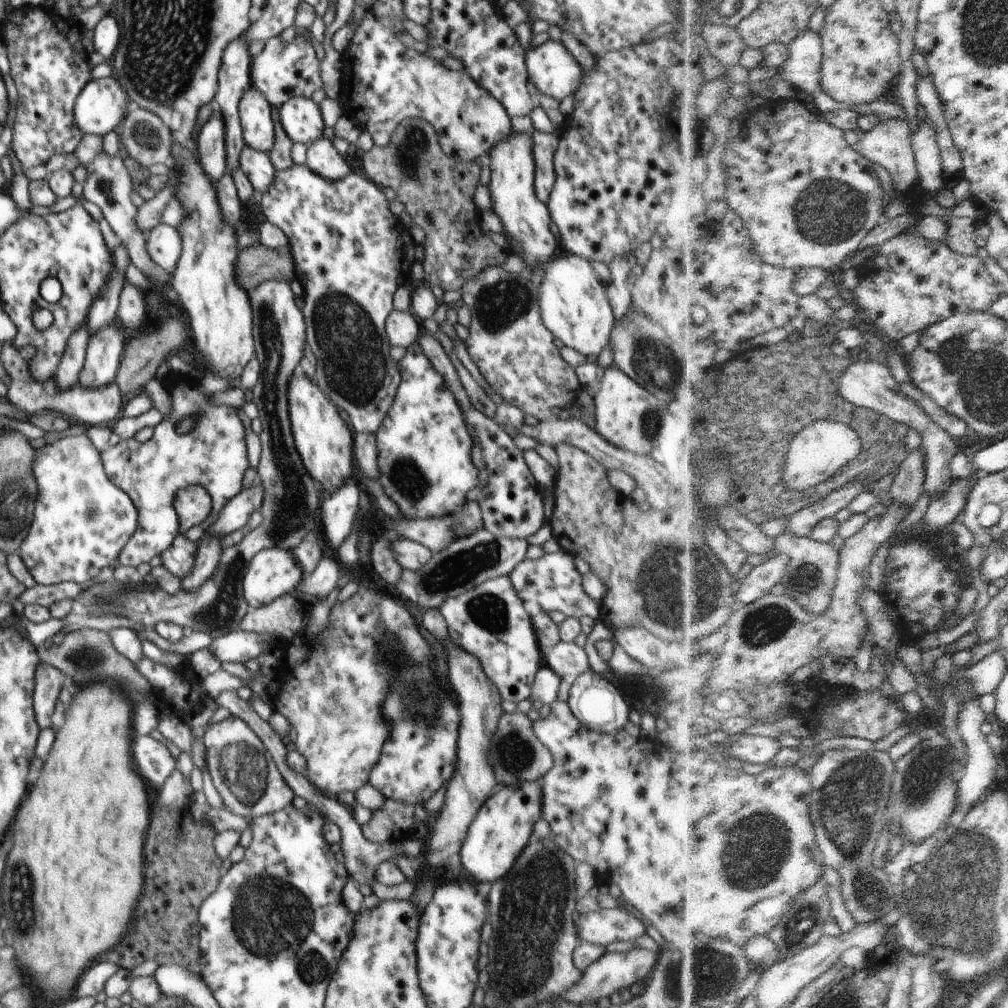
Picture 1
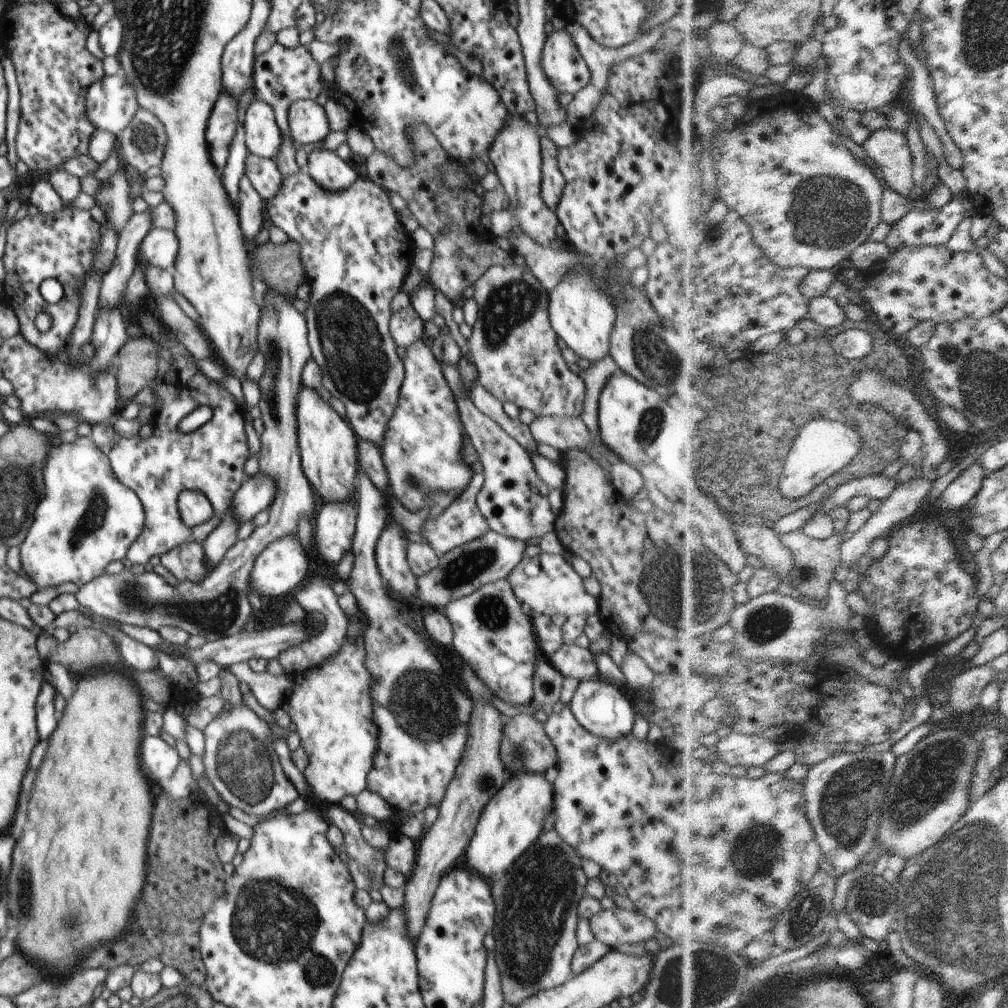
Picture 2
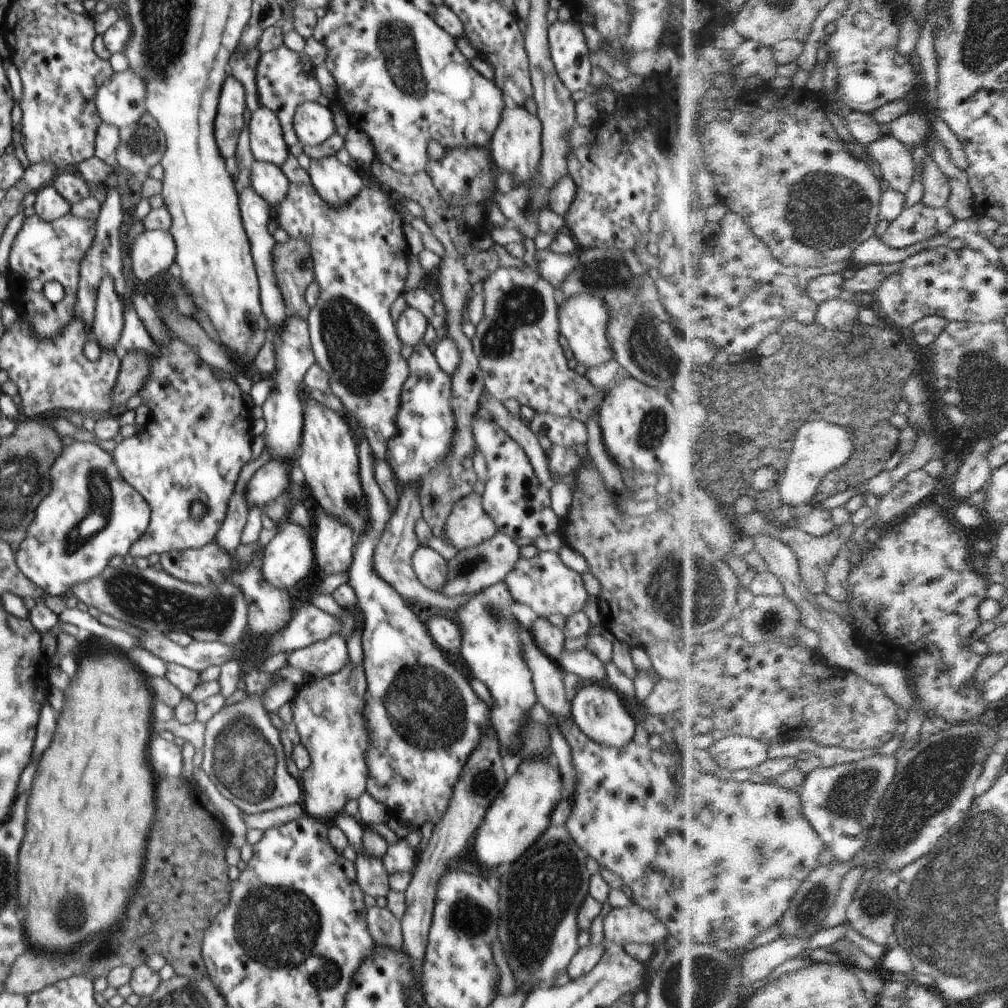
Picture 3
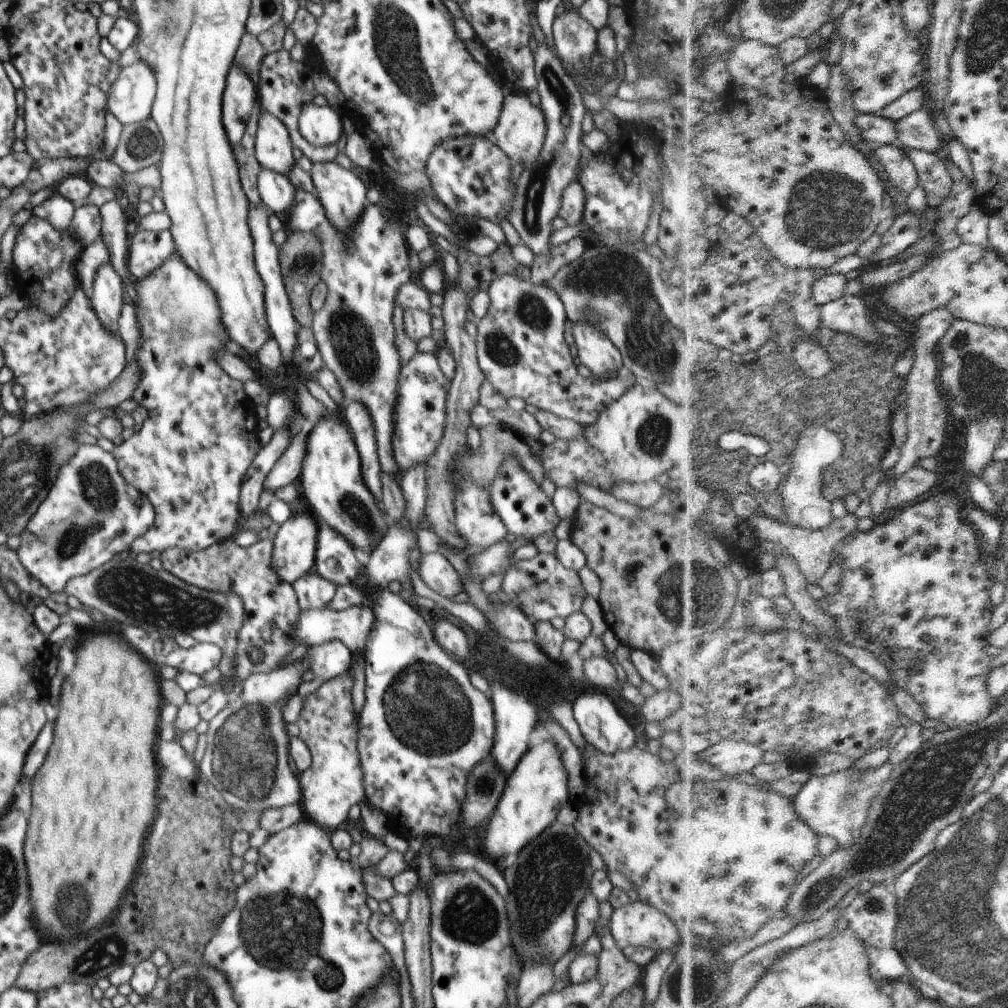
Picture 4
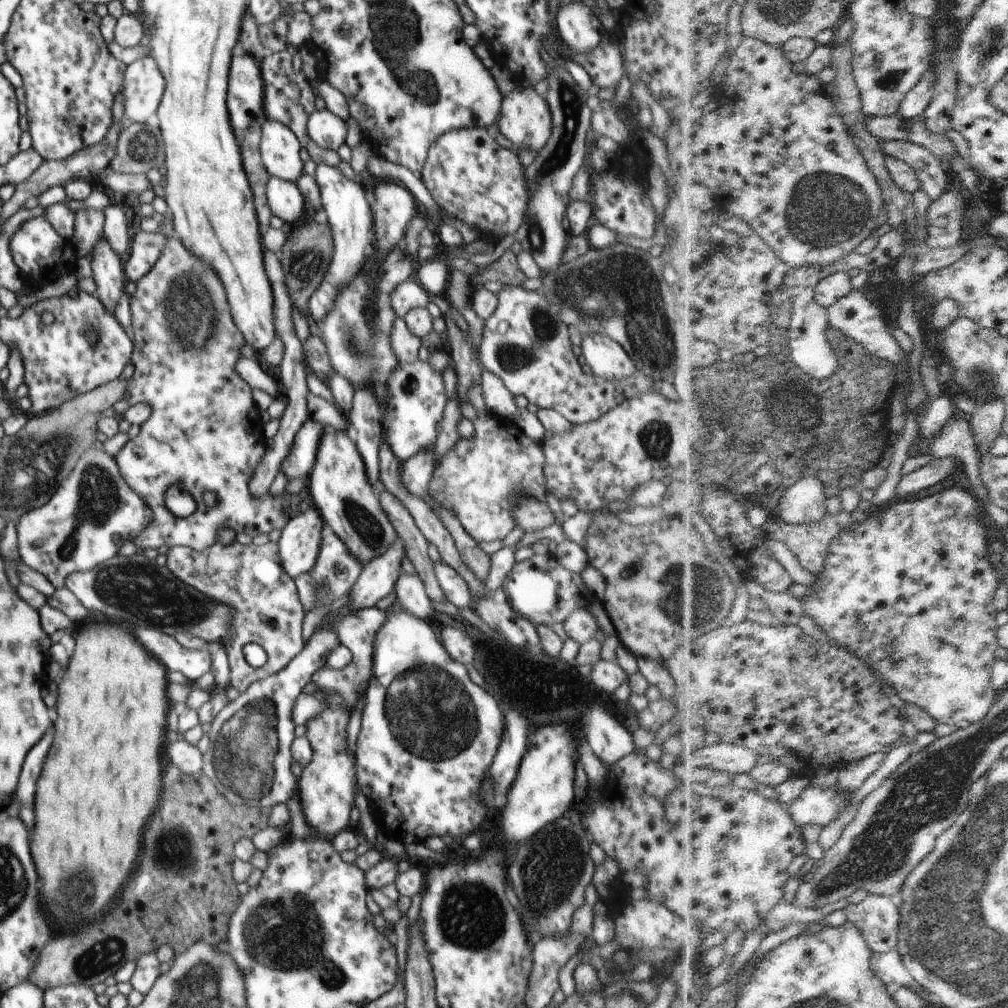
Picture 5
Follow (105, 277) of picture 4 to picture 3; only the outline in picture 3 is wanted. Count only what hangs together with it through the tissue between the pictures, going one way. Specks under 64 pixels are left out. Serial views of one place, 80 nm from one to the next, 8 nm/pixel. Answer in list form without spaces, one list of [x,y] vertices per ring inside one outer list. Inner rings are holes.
[[[108,276],[98,286],[92,334],[102,349],[118,348],[123,327],[124,297],[114,288],[113,278]]]

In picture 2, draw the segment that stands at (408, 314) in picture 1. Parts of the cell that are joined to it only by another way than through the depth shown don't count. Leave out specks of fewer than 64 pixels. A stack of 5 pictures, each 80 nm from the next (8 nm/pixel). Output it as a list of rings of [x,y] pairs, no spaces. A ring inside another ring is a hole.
[[[412,306],[394,312],[390,318],[389,330],[397,347],[408,349],[424,336],[425,322],[420,319]]]

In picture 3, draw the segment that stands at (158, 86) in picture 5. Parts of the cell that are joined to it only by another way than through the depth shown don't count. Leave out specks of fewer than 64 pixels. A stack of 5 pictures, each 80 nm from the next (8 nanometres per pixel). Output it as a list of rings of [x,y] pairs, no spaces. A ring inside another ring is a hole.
[[[130,68],[113,74],[96,92],[94,106],[100,120],[118,130],[131,126],[146,111],[146,82]]]

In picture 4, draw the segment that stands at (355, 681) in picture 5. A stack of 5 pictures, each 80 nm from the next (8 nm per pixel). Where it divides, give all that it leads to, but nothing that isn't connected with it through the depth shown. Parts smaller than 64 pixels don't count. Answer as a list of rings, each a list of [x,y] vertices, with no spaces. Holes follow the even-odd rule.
[[[353,605],[343,611],[334,611],[326,606],[321,609],[306,609],[301,612],[297,622],[296,641],[309,647],[320,646],[325,641],[340,641],[364,659],[365,644],[376,619],[370,606],[365,605]]]

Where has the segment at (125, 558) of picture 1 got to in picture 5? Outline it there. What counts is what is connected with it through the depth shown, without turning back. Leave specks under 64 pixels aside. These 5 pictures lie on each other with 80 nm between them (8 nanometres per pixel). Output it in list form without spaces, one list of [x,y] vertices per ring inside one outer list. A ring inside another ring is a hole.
[[[172,236],[168,238],[164,252],[154,264],[154,268],[135,285],[135,292],[129,299],[132,316],[129,337],[133,343],[131,363],[134,365],[134,374],[127,382],[128,388],[124,399],[130,405],[150,404],[152,413],[141,425],[140,434],[128,440],[116,454],[115,462],[124,481],[150,506],[154,518],[148,528],[140,532],[133,541],[134,545],[142,552],[148,548],[158,549],[161,546],[178,545],[201,552],[215,544],[218,540],[217,531],[222,527],[230,528],[236,534],[246,533],[252,537],[269,534],[274,528],[282,531],[292,516],[297,516],[306,508],[302,506],[302,502],[311,502],[310,494],[307,486],[299,494],[283,493],[280,496],[270,496],[267,493],[260,498],[254,498],[248,490],[248,484],[254,476],[254,468],[264,456],[269,441],[265,439],[261,412],[254,403],[251,387],[234,370],[236,360],[242,357],[240,350],[246,344],[246,340],[240,336],[230,316],[222,282],[208,264],[202,264],[202,260],[194,258],[194,254],[184,248],[182,240]],[[174,330],[184,342],[184,348],[176,340]],[[190,346],[198,348],[204,346],[204,348],[198,350]],[[174,484],[190,492],[196,502],[194,514],[178,518],[166,508],[164,494]],[[207,491],[216,494],[215,506],[207,506],[204,502],[203,495]]]

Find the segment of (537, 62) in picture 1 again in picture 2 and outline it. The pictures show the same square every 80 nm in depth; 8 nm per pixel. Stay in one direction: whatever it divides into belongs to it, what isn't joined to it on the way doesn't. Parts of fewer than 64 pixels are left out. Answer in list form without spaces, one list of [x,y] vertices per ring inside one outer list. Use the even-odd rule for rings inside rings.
[[[565,29],[547,36],[540,56],[540,66],[550,80],[548,84],[554,86],[559,94],[576,94],[589,86],[590,70]]]

